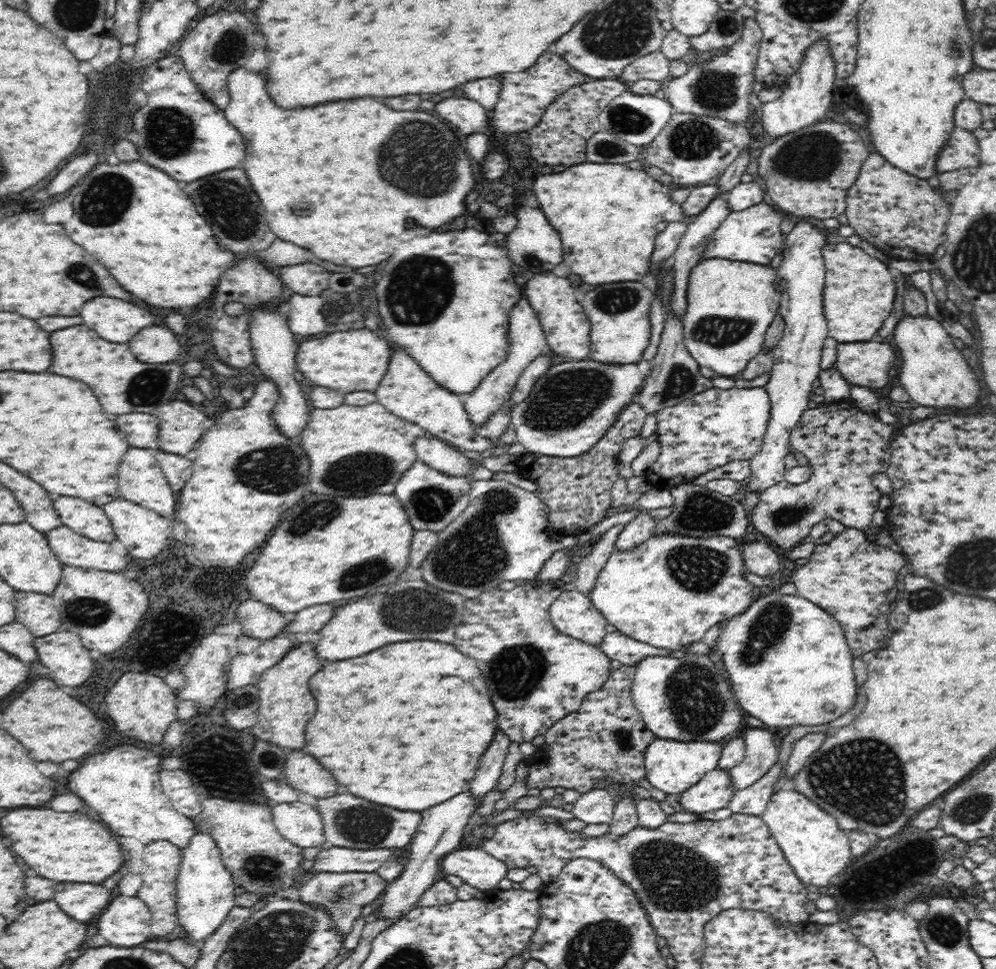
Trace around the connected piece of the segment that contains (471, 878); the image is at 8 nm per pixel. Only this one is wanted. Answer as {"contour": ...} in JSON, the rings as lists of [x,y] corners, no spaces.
{"contour":[[[462,848],[449,852],[441,860],[439,869],[440,877],[444,877],[448,874],[459,876],[464,880],[464,883],[482,892],[498,890],[500,881],[506,878],[510,870],[505,862],[494,858],[494,856],[484,852],[481,848]]]}

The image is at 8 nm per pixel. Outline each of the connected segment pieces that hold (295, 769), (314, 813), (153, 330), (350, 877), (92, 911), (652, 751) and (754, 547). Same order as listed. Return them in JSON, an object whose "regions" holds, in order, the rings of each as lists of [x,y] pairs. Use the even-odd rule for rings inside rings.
{"regions":[[[[289,752],[286,757],[284,782],[300,792],[325,799],[338,794],[338,782],[334,776],[322,768],[310,754],[304,752]]],[[[300,801],[271,805],[274,824],[286,840],[302,848],[326,846],[322,817],[316,807]]],[[[162,326],[142,328],[130,340],[130,350],[138,360],[148,364],[172,363],[182,352],[176,333]]],[[[321,872],[315,873],[310,882],[299,887],[300,899],[306,903],[324,907],[334,919],[334,925],[340,932],[348,934],[354,922],[365,912],[365,909],[385,893],[387,883],[377,872]]],[[[58,884],[54,900],[56,904],[74,920],[78,922],[88,922],[102,913],[112,902],[114,894],[110,894],[104,886],[98,884]]],[[[657,738],[652,744],[650,744],[645,752],[645,778],[652,785],[652,788],[662,790],[666,795],[674,794],[675,796],[680,796],[691,786],[694,786],[706,774],[706,772],[718,767],[723,745],[723,742],[690,741],[685,743],[682,741]]],[[[752,541],[740,548],[745,570],[758,576],[770,577],[780,570],[780,555],[773,544],[765,541]]]]}

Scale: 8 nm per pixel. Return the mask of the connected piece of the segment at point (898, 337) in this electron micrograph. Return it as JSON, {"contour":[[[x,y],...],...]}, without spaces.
{"contour":[[[929,316],[902,318],[894,331],[894,344],[902,356],[900,370],[901,387],[909,394],[909,400],[923,407],[937,410],[968,411],[979,403],[980,384],[962,352],[952,343],[942,323]]]}

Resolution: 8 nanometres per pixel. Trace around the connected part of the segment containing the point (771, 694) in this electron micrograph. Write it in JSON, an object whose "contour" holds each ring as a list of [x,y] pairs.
{"contour":[[[764,591],[764,595],[755,600],[744,614],[722,626],[718,650],[722,650],[722,664],[728,671],[728,682],[732,684],[731,690],[734,690],[738,706],[748,714],[752,712],[750,716],[762,720],[765,728],[828,724],[846,714],[856,702],[852,654],[840,624],[828,612],[798,594]]]}

